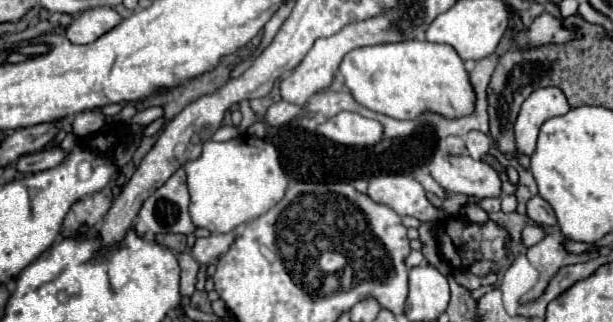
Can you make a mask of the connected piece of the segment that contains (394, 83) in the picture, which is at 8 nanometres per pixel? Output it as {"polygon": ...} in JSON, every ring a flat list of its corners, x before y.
{"polygon":[[407,40,403,44,357,48,343,58,339,72,361,106,397,120,415,120,423,112,455,120,475,112,473,84,461,56,449,44]]}

